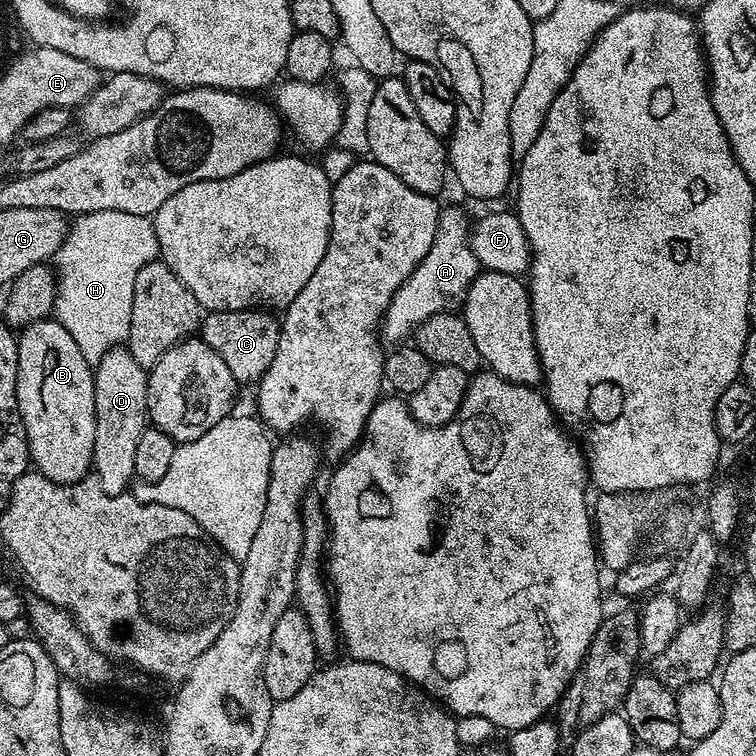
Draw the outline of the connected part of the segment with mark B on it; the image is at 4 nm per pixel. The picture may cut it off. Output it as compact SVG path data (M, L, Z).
M55 318L39 320L28 325L18 336L18 378L16 397L18 410L28 439L30 464L37 472L55 484L77 484L92 472L94 454L94 390L96 377L90 360L83 356L78 344Z

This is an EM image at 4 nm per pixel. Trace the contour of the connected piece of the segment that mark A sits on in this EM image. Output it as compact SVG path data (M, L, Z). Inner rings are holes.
M445 207L440 214L438 230L436 231L434 242L430 246L430 254L426 254L426 258L422 258L422 262L414 270L414 274L410 274L408 281L396 291L387 312L384 313L382 321L383 339L385 341L387 341L386 339L396 340L392 342L403 341L400 339L402 339L403 336L411 337L426 318L451 309L453 307L452 303L454 303L455 300L457 303L457 301L463 297L468 287L472 284L472 279L476 277L480 271L481 266L476 260L470 239L470 220L464 217L462 209Z

